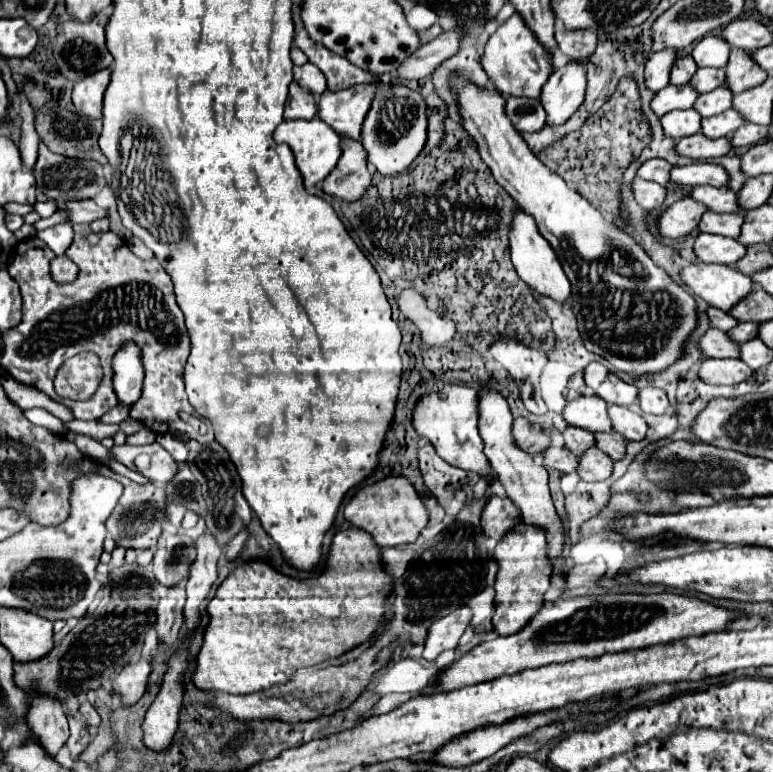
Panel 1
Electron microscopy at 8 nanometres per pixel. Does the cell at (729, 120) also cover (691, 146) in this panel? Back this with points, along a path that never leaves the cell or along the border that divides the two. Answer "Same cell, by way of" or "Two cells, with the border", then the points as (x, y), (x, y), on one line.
Two cells, with the border (700, 133), (704, 134), (707, 138), (710, 139), (730, 137)

